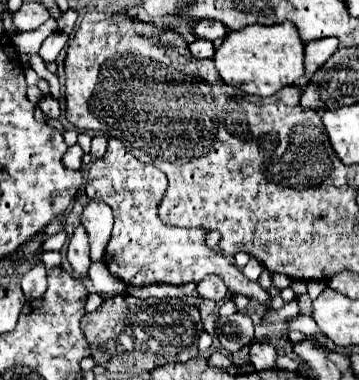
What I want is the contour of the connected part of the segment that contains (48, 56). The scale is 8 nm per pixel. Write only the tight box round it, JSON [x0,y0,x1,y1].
[39,30,69,62]

